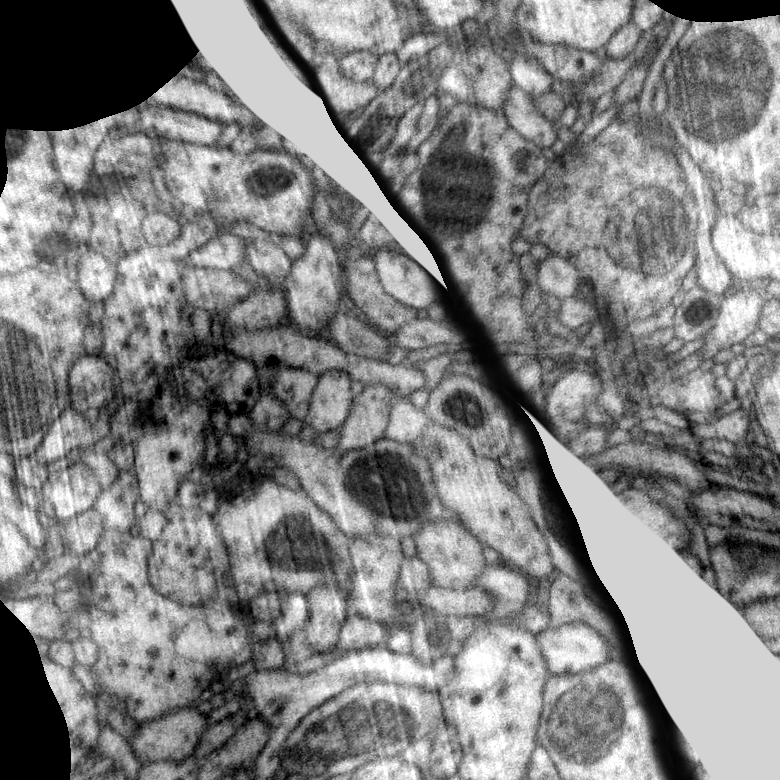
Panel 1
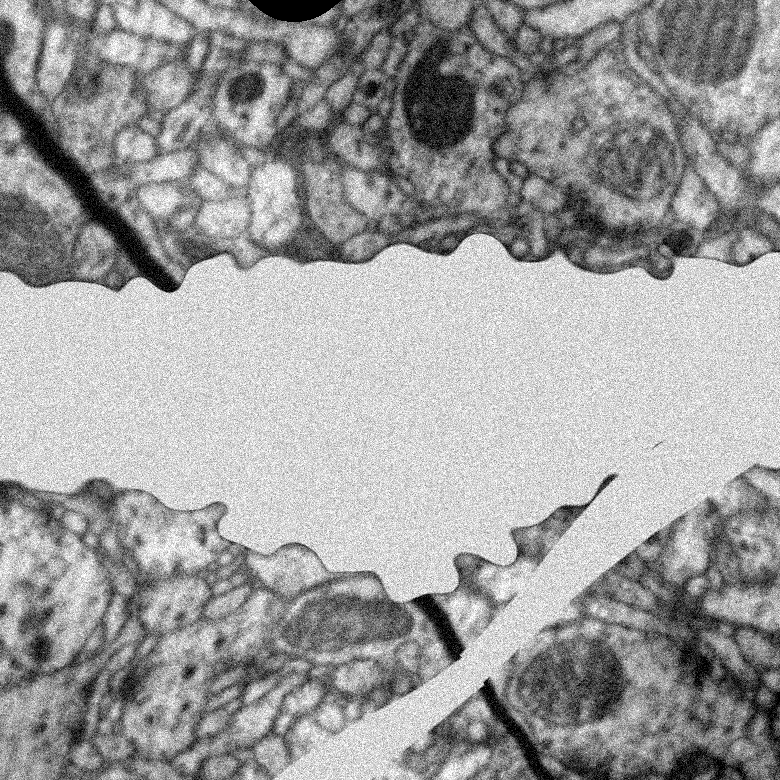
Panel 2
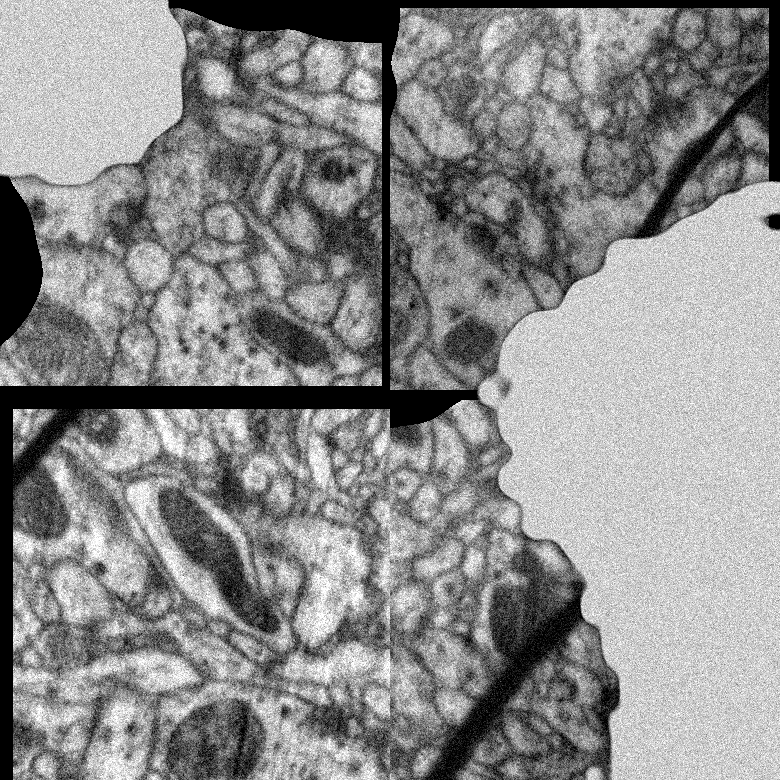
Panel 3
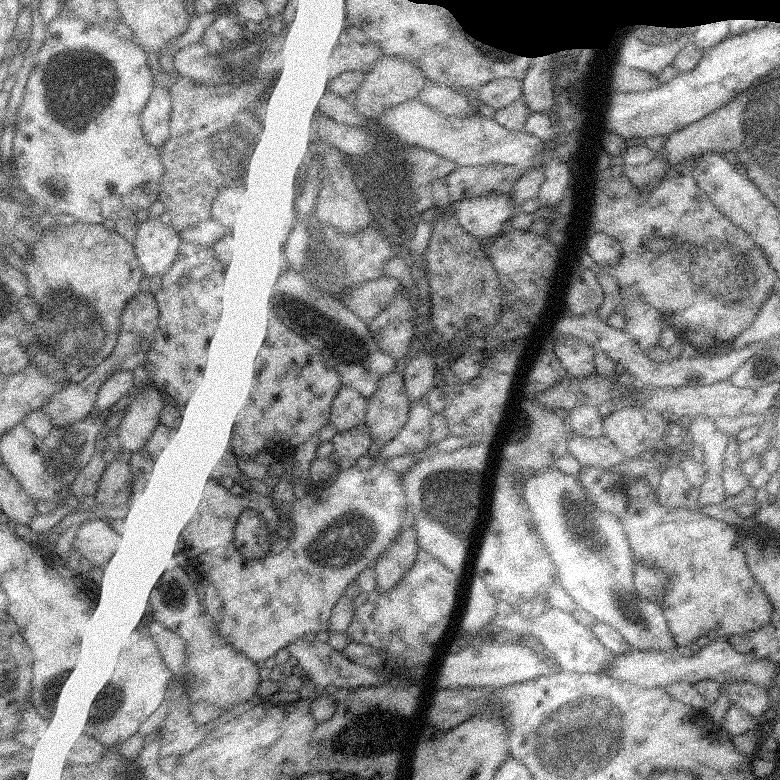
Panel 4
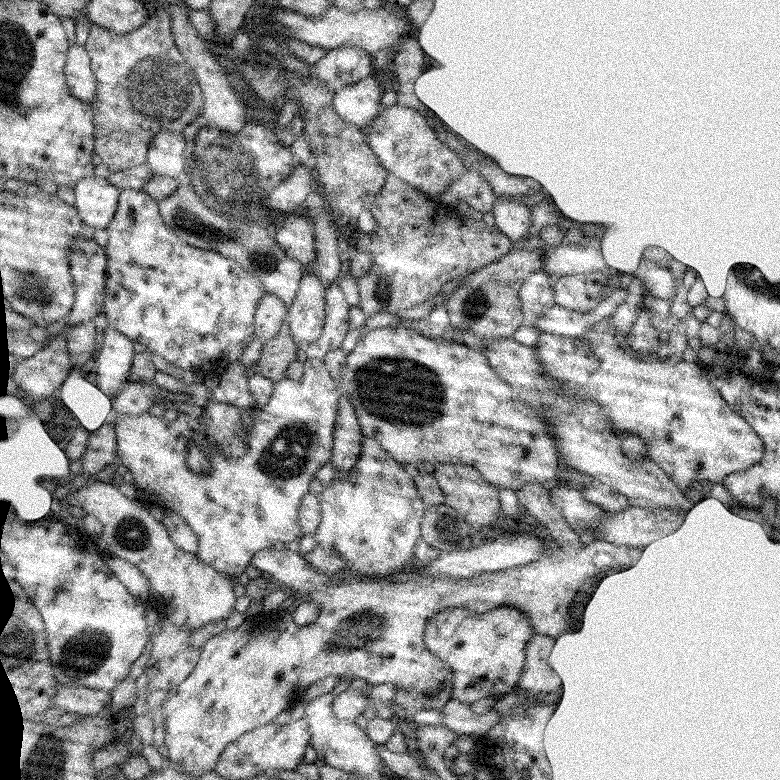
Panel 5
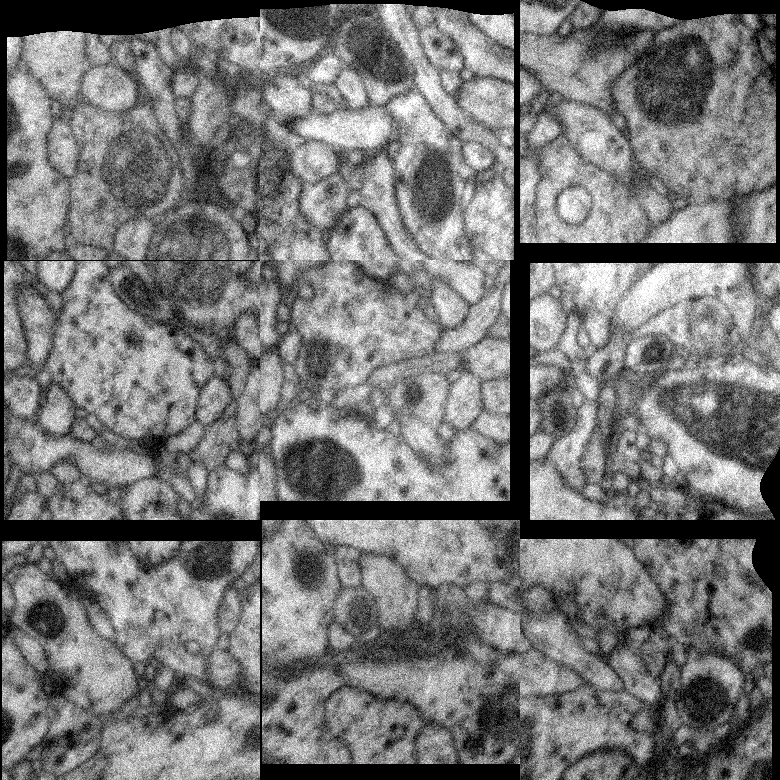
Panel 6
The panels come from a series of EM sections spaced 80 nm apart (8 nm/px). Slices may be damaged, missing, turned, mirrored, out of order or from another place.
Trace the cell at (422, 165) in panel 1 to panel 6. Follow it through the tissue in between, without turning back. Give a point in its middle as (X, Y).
(433, 184)

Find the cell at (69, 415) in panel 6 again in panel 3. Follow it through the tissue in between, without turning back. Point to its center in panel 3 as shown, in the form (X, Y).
(523, 77)

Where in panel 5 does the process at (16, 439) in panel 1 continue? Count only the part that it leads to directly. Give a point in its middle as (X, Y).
(31, 232)

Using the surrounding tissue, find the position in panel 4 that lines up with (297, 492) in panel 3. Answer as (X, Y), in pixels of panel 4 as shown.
(685, 491)

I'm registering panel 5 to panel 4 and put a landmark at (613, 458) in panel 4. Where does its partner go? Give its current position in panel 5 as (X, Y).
(571, 320)

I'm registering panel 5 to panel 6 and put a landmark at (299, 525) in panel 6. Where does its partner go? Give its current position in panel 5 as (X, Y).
(376, 450)

